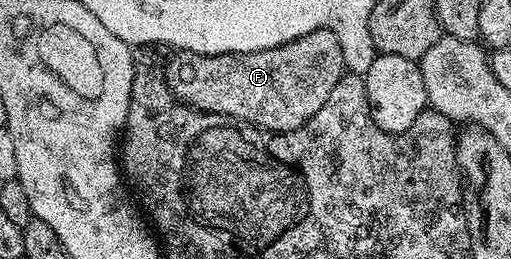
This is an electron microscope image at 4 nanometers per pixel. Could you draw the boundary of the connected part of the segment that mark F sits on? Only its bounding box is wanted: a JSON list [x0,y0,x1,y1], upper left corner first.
[164,28,346,132]

